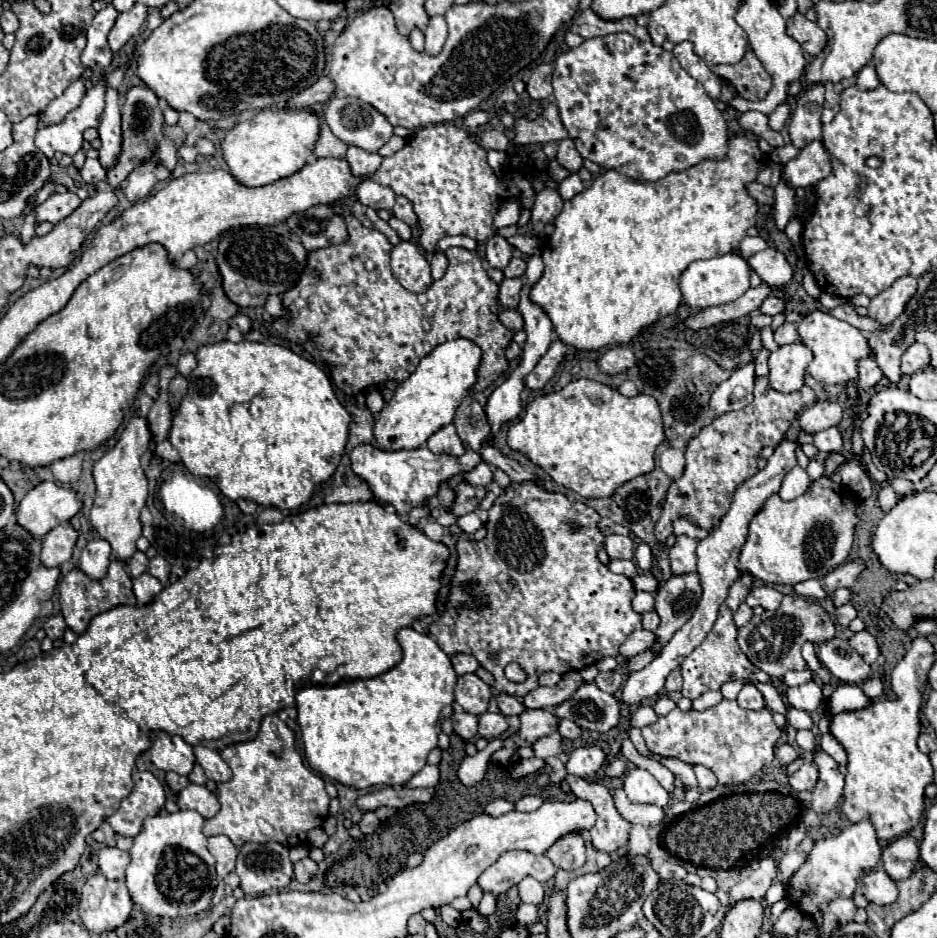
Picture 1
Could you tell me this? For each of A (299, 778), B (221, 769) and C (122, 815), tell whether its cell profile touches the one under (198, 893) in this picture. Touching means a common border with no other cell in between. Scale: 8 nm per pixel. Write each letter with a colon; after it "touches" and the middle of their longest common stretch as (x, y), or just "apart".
A: touches (202, 829)
B: apart
C: touches (143, 822)

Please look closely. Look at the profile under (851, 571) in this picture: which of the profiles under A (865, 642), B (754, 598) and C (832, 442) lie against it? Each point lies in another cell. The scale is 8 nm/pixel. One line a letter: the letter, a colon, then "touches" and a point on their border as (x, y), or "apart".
A: apart
B: apart
C: apart

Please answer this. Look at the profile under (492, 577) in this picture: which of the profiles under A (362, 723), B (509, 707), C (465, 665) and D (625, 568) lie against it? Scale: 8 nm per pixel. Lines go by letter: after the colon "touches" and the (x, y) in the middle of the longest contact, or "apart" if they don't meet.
A: touches (437, 644)
B: touches (509, 693)
C: touches (468, 653)
D: touches (618, 573)

